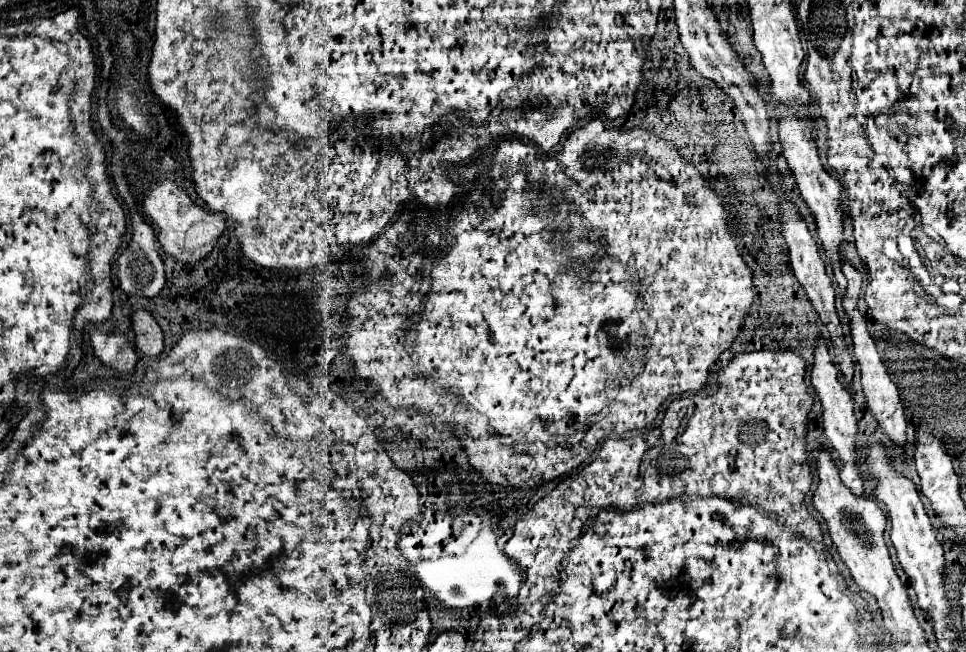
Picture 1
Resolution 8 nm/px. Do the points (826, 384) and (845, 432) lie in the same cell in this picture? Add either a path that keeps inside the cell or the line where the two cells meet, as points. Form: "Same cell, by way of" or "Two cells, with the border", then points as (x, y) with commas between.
Same cell, by way of (836, 408)

